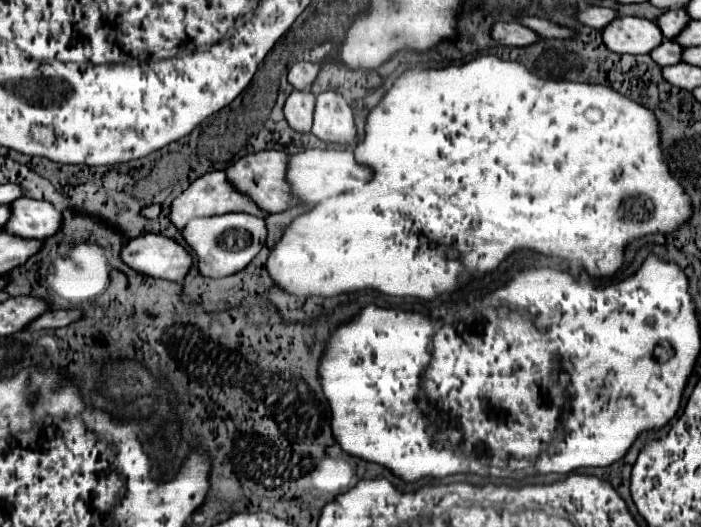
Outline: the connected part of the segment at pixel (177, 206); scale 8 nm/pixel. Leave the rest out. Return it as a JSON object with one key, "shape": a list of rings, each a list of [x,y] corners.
{"shape":[[[208,172],[200,178],[196,178],[180,196],[176,196],[170,204],[170,222],[176,226],[176,228],[182,228],[186,226],[188,220],[192,218],[198,218],[198,216],[216,216],[216,214],[226,214],[226,212],[248,212],[248,214],[254,214],[254,216],[266,216],[264,212],[260,212],[252,202],[250,198],[242,196],[240,192],[236,192],[224,172]]]}

